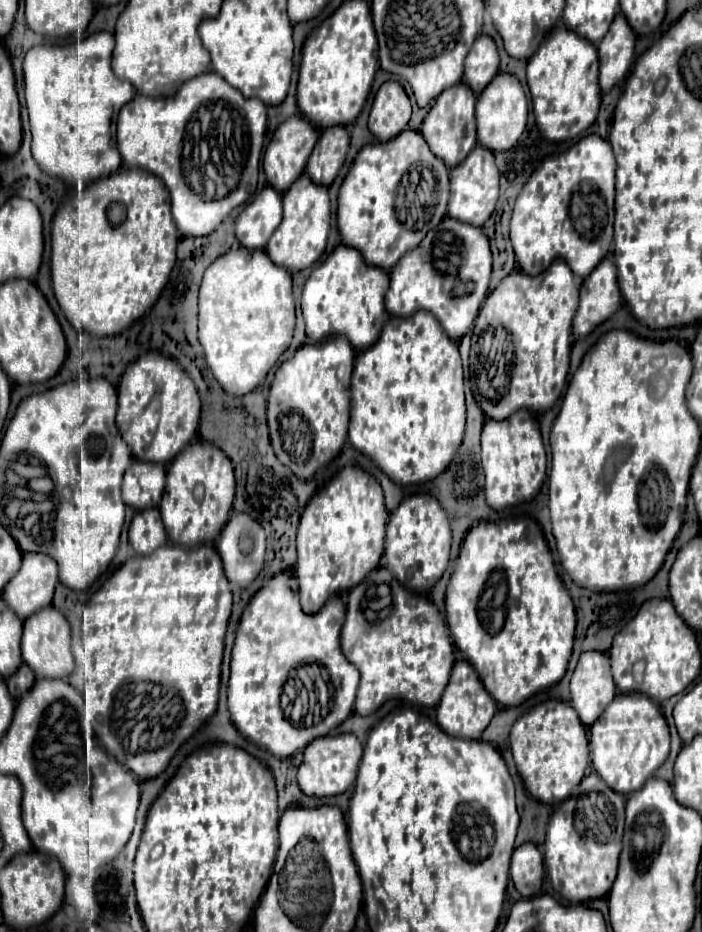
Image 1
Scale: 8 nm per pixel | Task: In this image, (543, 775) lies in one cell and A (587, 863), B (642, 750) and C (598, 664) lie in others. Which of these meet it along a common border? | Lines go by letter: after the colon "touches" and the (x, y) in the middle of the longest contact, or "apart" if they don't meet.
A: touches (574, 789)
B: touches (589, 749)
C: touches (578, 716)

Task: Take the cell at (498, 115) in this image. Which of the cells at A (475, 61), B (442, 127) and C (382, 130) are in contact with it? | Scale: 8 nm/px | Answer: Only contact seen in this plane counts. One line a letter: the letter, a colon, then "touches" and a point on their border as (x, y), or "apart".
A: touches (488, 84)
B: touches (475, 120)
C: apart

